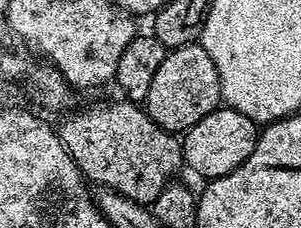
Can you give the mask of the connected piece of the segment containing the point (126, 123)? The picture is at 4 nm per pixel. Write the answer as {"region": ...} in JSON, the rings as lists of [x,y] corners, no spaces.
{"region":[[[121,101],[90,106],[87,110],[75,109],[69,115],[71,118],[60,126],[62,143],[87,179],[94,181],[95,178],[96,181],[103,182],[106,190],[115,190],[120,196],[128,196],[128,200],[152,204],[175,181],[174,173],[180,168],[183,169],[182,144],[170,131],[160,128],[160,124],[156,124],[156,120],[152,120],[139,103]]]}

